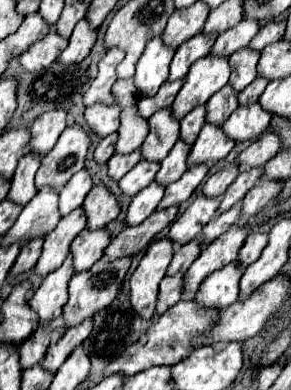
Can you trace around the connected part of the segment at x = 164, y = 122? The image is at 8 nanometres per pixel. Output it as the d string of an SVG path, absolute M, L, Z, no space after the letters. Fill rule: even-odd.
M161 109L149 119L149 133L141 145L141 155L147 161L161 163L179 139L179 121L171 117L171 109Z

